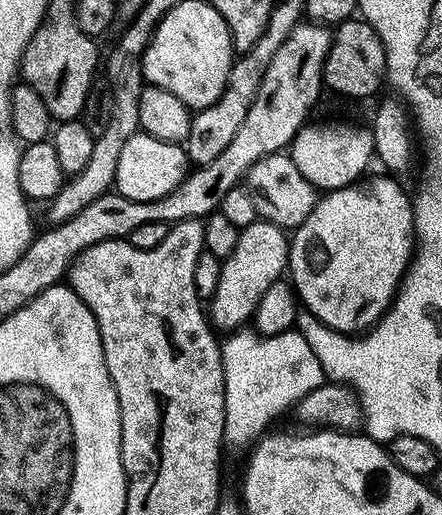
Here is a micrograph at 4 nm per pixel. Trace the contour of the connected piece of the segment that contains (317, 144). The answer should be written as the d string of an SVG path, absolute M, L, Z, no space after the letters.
M314 122L305 124L294 136L290 147L290 155L294 164L297 165L298 170L302 172L302 176L309 181L309 184L316 187L317 191L327 192L352 185L365 173L363 170L374 162L376 141L372 138L371 129L367 125L351 126L348 122Z

